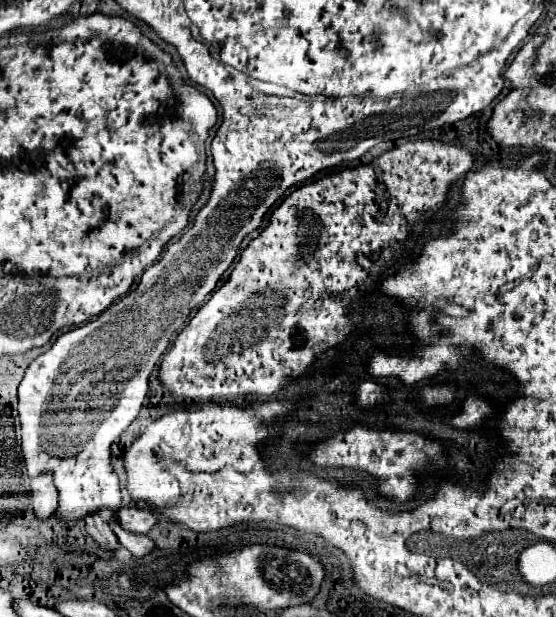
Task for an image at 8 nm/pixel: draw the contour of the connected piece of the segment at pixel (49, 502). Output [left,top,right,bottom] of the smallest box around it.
[31,472,57,518]

